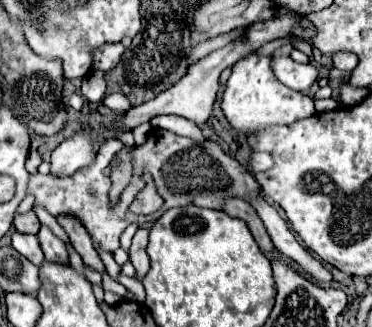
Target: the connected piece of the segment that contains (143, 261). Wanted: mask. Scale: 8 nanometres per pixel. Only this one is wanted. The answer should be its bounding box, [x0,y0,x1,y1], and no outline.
[128,227,150,281]

